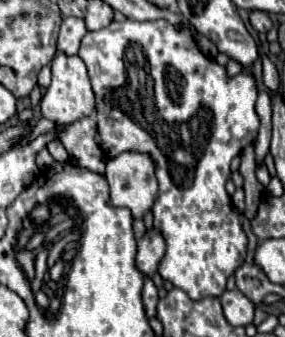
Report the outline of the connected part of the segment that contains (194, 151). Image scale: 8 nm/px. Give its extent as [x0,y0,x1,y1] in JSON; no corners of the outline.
[79,20,259,300]

